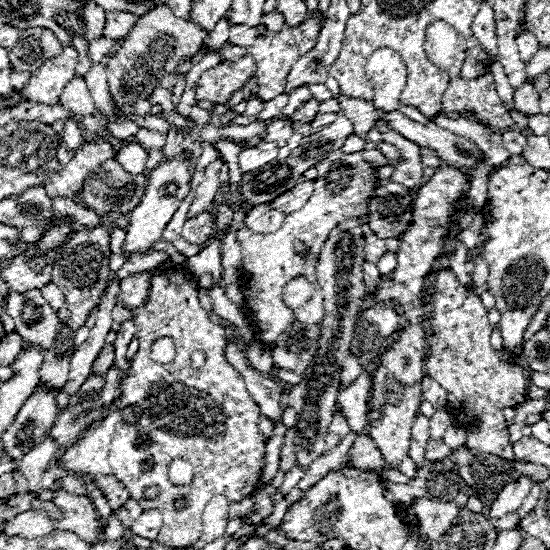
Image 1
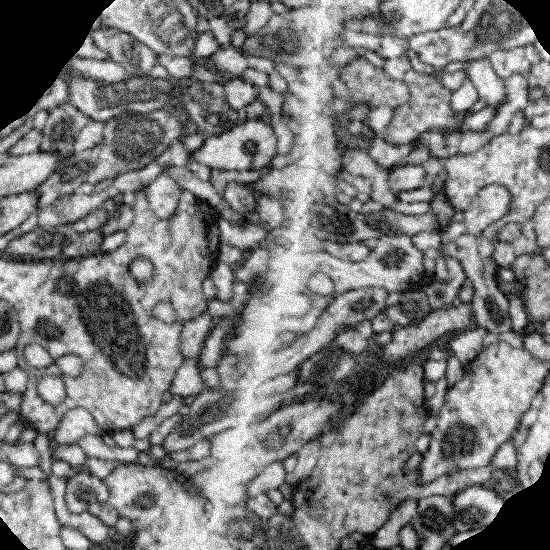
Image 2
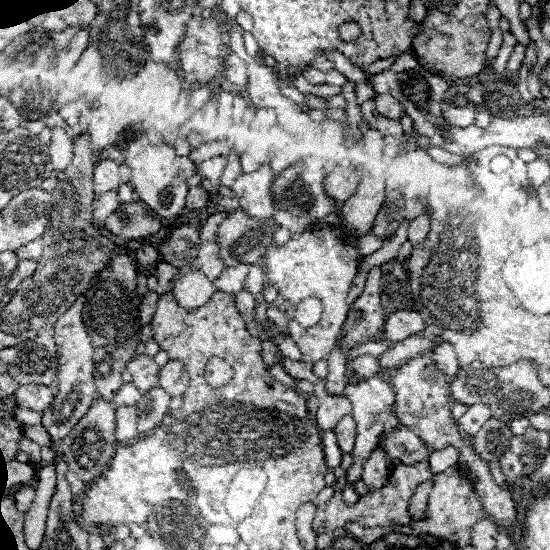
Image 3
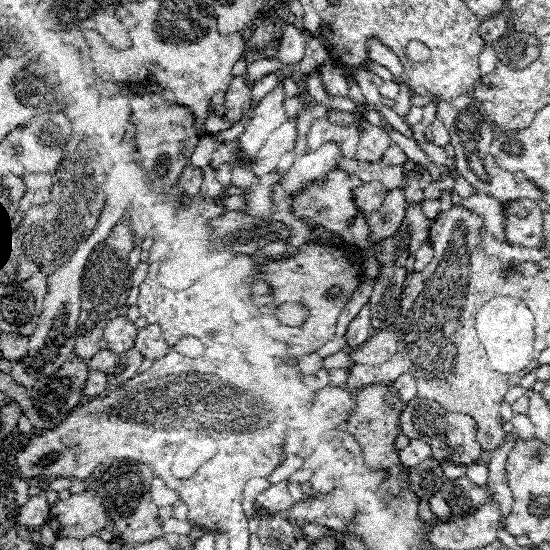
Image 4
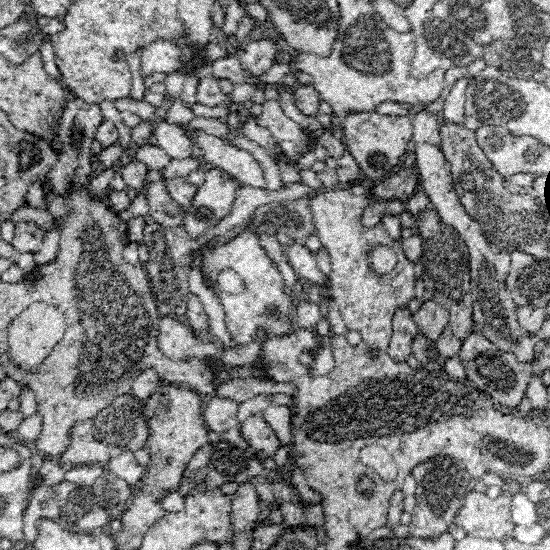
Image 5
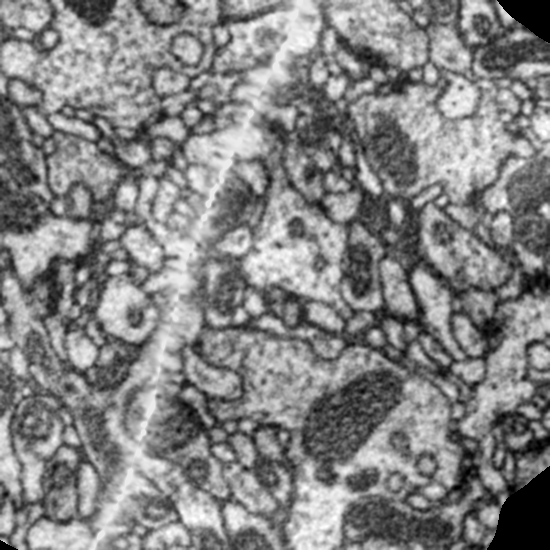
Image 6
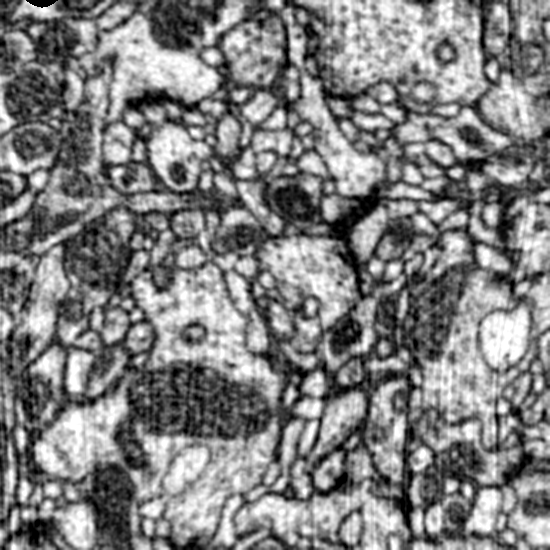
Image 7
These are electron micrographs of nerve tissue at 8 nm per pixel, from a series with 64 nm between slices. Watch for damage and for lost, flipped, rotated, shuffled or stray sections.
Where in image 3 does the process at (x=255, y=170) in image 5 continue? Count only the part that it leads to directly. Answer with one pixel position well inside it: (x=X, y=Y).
(x=283, y=159)

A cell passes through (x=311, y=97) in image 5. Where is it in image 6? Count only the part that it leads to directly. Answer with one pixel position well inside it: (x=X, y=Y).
(x=144, y=249)

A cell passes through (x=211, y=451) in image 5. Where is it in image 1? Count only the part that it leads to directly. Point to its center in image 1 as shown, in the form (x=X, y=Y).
(x=365, y=456)

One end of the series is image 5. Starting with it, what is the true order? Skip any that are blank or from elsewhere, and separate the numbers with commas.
5, 4, 3, 7, 6, 2, 1

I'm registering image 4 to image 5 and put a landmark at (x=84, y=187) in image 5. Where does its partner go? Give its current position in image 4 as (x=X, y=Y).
(x=467, y=179)

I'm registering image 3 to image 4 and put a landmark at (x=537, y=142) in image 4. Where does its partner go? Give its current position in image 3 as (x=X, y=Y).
(x=489, y=85)

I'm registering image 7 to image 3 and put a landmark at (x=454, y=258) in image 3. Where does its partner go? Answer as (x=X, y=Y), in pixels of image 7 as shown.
(x=444, y=296)

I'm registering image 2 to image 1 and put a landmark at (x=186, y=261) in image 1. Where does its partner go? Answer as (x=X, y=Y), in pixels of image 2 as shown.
(x=217, y=218)

